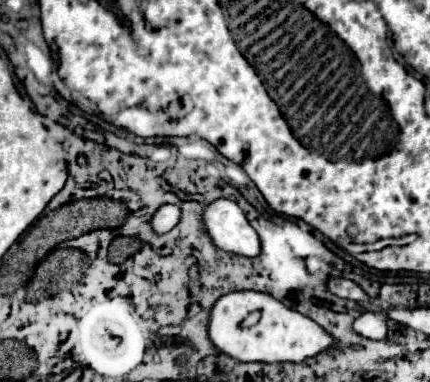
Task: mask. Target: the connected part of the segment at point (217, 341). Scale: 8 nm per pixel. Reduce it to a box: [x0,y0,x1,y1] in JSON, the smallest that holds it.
[211,302,333,362]

